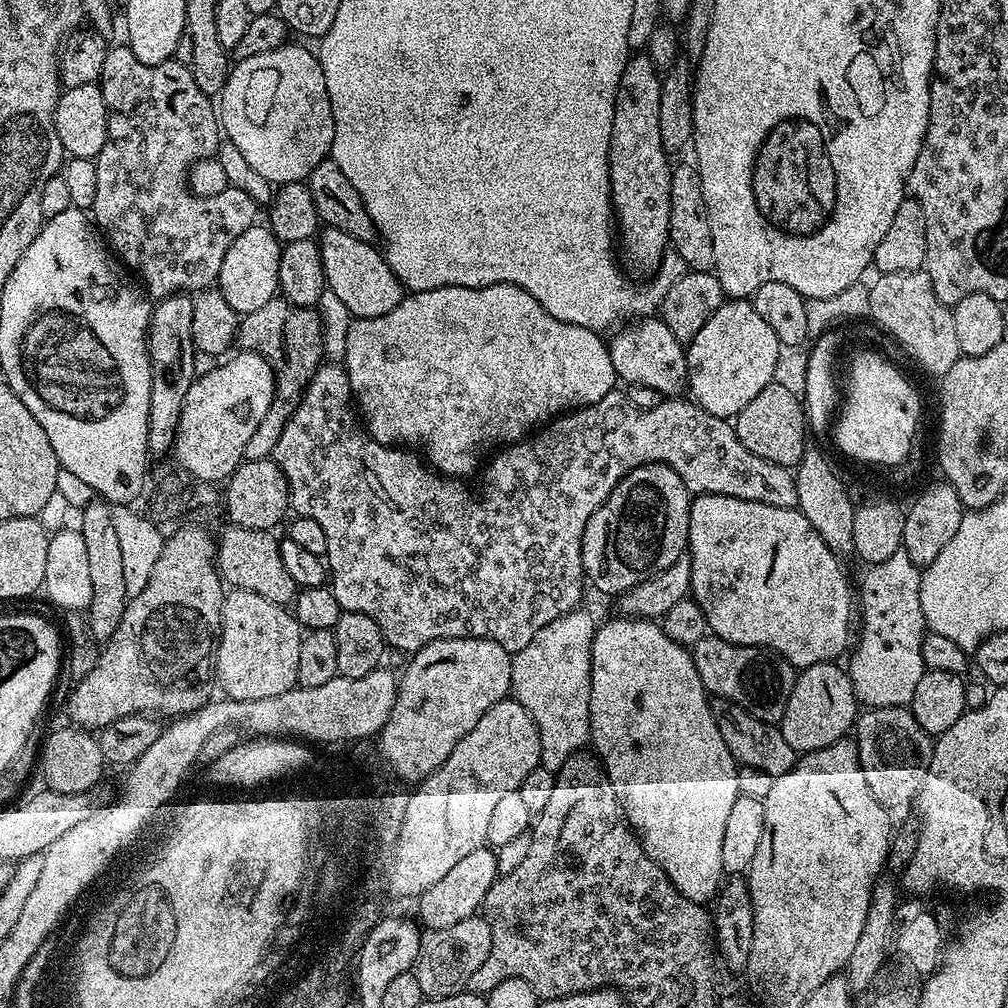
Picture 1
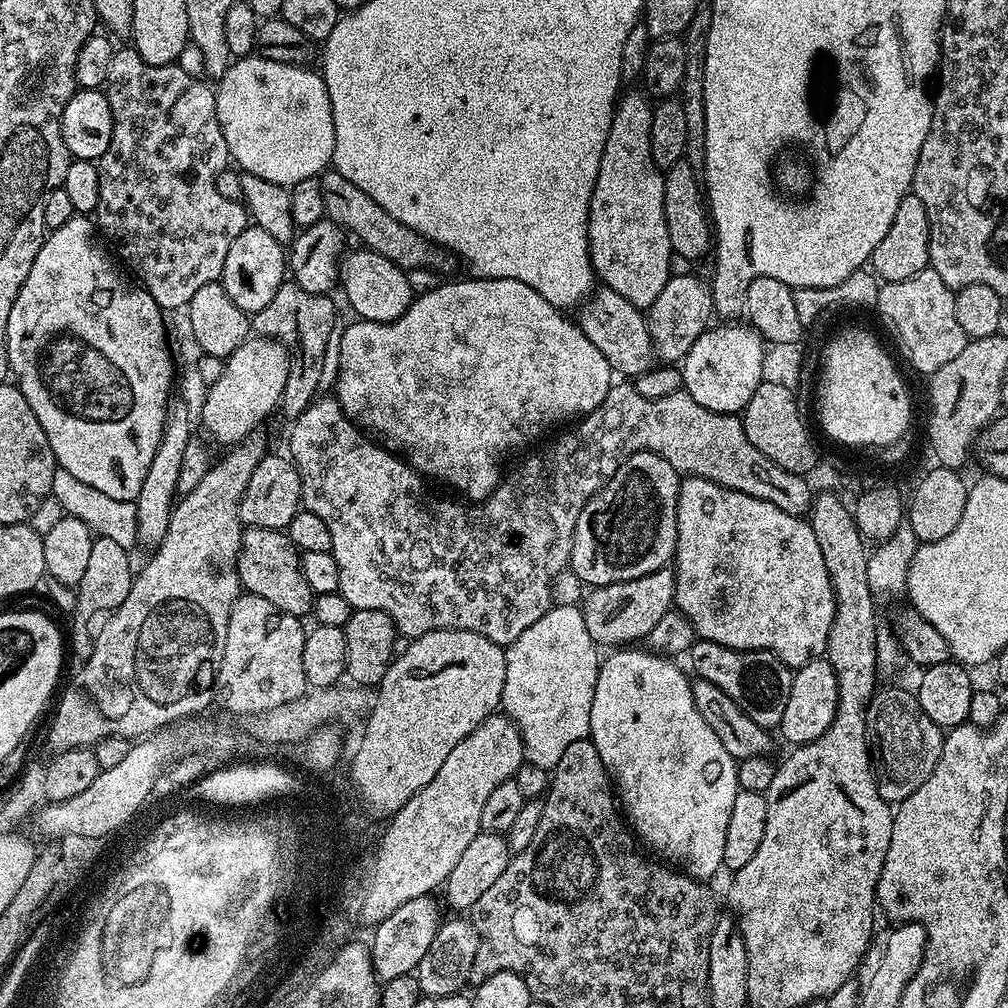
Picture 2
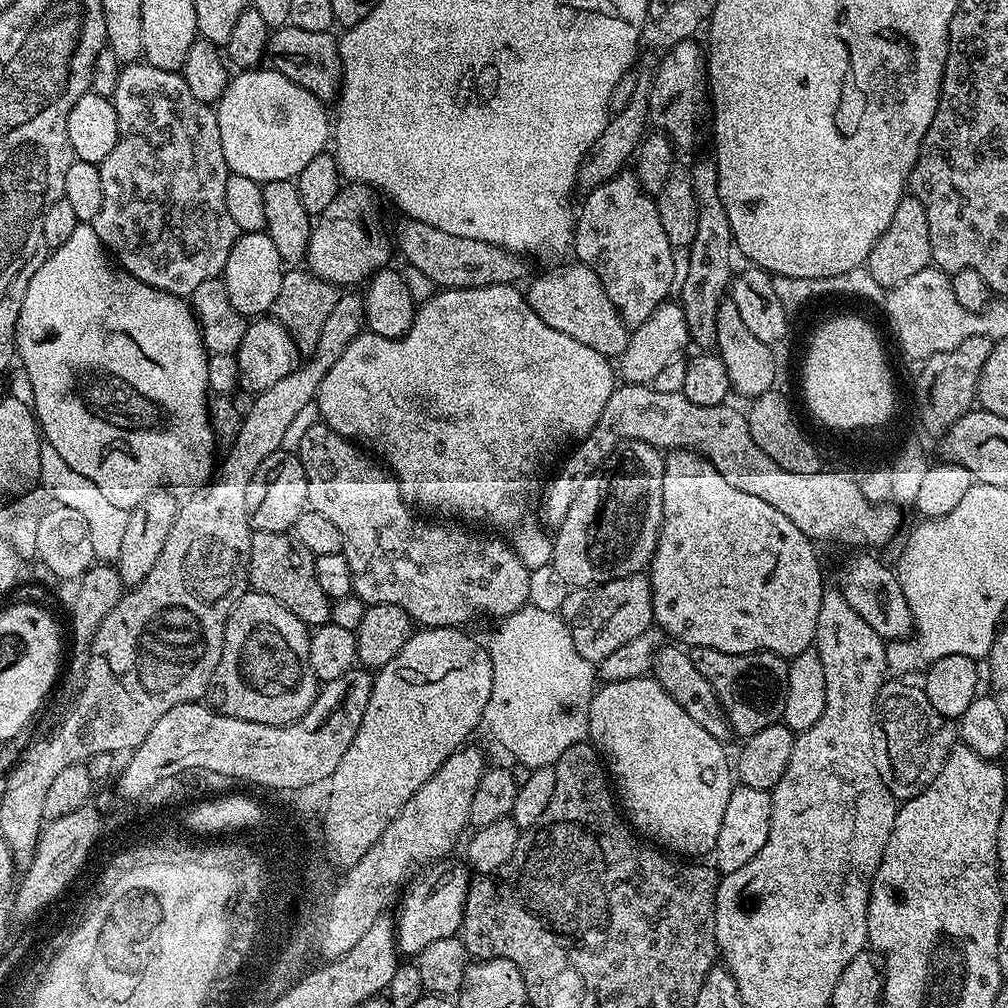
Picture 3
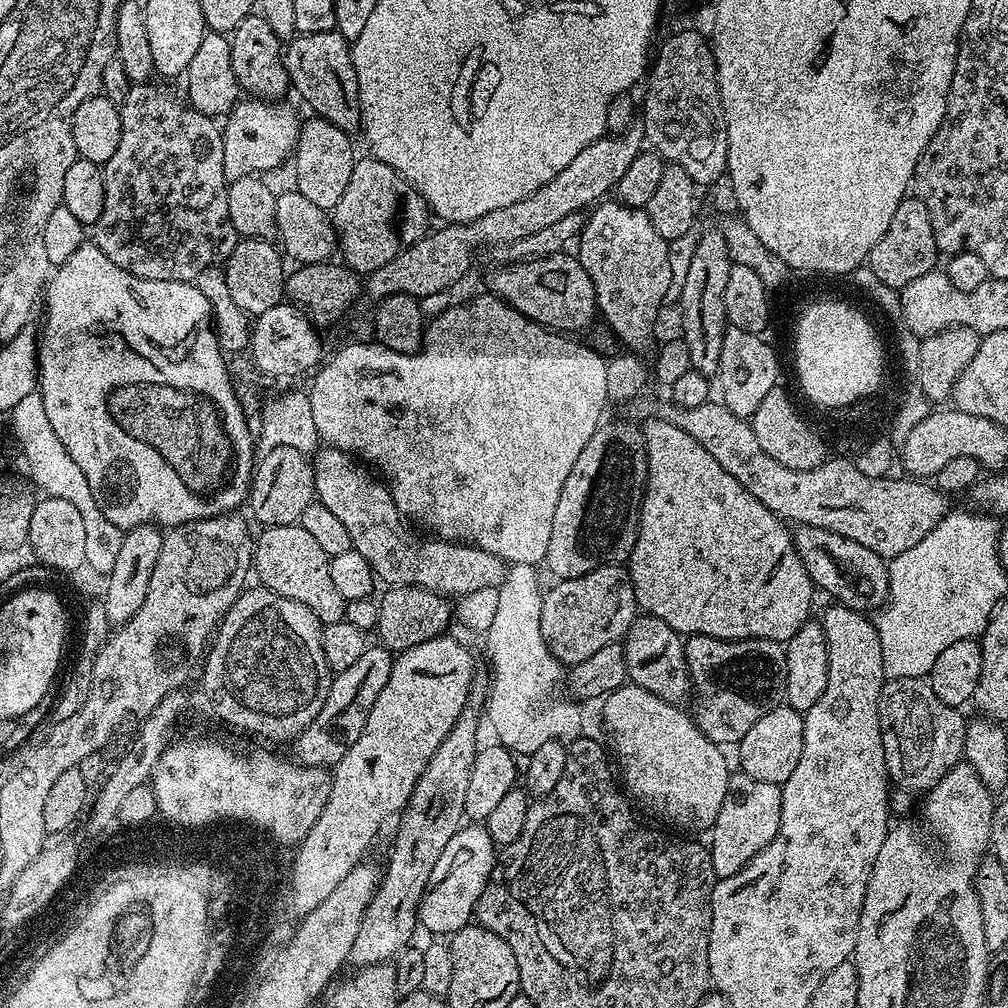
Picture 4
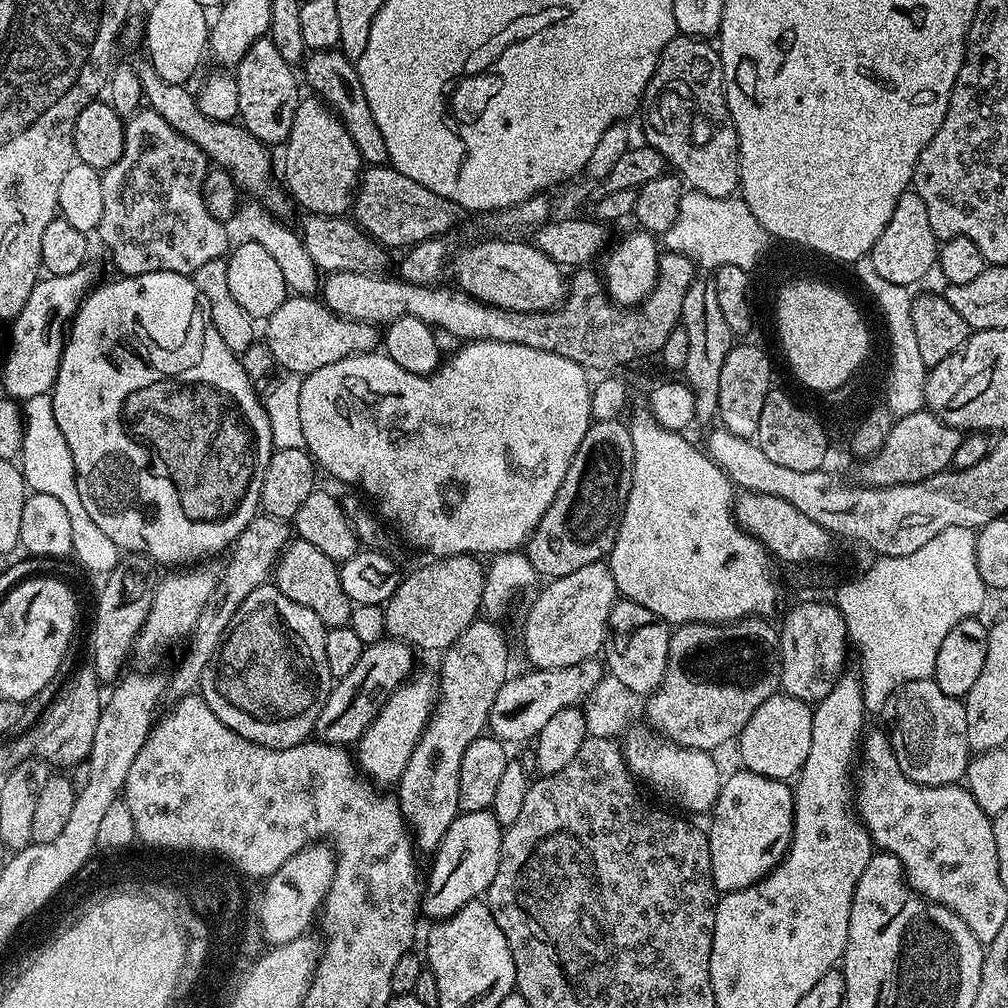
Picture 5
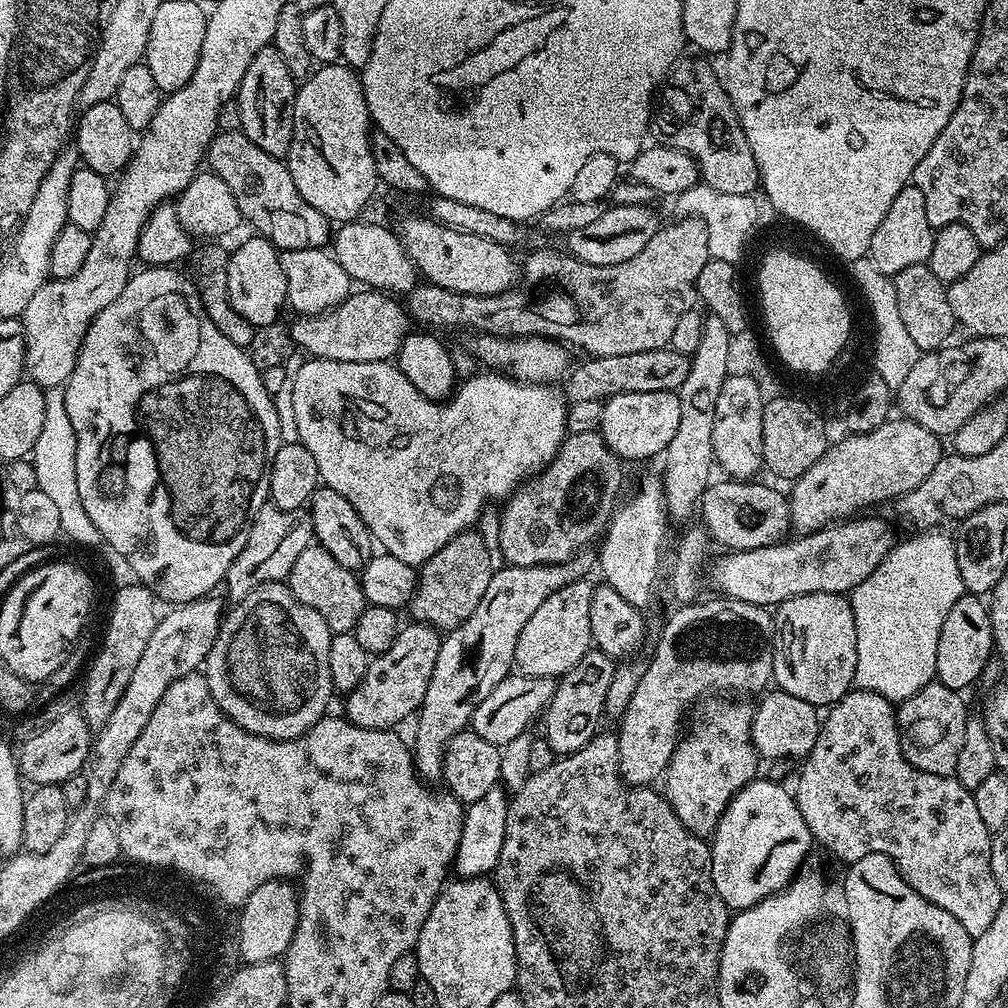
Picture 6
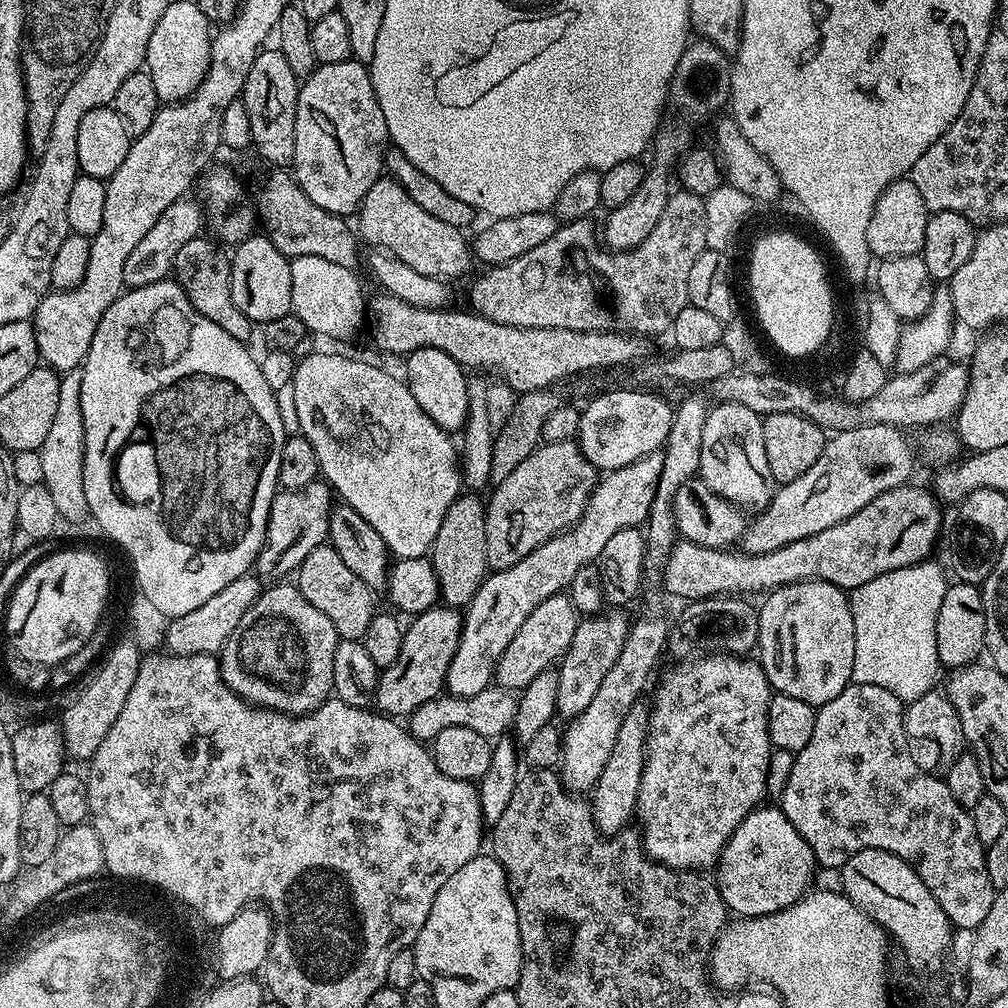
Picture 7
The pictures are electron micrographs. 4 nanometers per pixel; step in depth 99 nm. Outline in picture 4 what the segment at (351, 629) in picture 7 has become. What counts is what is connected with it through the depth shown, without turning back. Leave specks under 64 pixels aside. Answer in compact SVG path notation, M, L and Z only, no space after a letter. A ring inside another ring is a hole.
M299 522L286 526L268 526L261 532L264 533L255 537L252 549L254 576L260 579L257 581L282 598L302 602L302 606L306 606L306 610L310 610L320 619L321 625L333 624L344 619L346 602L342 598L342 594L338 594L338 590L330 578L330 566L328 565L330 557L326 554L326 550L322 550L322 546L318 546L317 540Z

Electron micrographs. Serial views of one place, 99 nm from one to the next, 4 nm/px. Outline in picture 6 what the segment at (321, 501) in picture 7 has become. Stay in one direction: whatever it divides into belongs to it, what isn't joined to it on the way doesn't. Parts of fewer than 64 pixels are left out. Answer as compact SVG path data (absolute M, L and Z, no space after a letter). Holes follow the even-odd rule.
M267 503L258 510L250 526L250 538L246 538L246 546L242 546L238 558L230 562L230 570L226 577L227 599L239 602L249 596L256 588L263 584L275 584L287 581L294 561L302 550L306 550L313 543L312 514L304 508L282 510L274 503Z

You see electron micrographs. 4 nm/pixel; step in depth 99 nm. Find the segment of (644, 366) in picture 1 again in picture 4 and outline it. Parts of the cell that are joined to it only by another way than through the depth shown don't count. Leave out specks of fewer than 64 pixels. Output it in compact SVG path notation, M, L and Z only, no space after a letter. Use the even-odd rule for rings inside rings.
M568 255L547 256L541 260L522 260L497 267L496 273L492 276L491 295L499 296L511 308L518 310L518 314L533 320L535 324L541 324L544 328L553 329L561 334L580 334L576 332L582 331L592 319L597 319L596 295L594 282L590 282L590 274L586 274L575 255Z

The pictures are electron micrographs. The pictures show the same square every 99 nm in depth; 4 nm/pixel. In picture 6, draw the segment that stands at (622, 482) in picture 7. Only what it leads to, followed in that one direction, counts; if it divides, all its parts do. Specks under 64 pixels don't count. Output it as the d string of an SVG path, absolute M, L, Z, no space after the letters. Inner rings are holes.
M588 550L578 552L561 564L497 567L474 614L441 639L438 662L434 662L434 674L430 674L430 686L426 686L426 698L414 720L416 744L411 745L412 762L421 781L439 781L443 777L444 751L450 738L471 725L474 710L486 702L486 694L513 671L514 650L522 626L530 622L530 614L534 614L550 594L562 590L562 586L570 586L570 582L585 579L591 568L593 571L594 556L590 553Z

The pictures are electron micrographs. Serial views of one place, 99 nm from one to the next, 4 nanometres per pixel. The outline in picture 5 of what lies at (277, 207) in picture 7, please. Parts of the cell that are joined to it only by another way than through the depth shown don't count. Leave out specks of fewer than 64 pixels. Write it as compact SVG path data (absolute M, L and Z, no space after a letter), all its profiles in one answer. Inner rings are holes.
M141 60L135 63L135 70L138 74L138 82L142 82L142 94L144 95L144 104L153 108L174 130L193 140L201 150L207 154L209 161L215 167L230 174L232 183L236 185L241 193L252 192L248 194L260 194L268 188L268 183L272 180L272 156L267 147L261 144L254 134L250 134L239 123L227 120L218 122L206 118L202 110L198 110L196 105L196 96L188 93L189 90L183 84L171 84L166 82L166 78L158 78L158 70L147 60Z

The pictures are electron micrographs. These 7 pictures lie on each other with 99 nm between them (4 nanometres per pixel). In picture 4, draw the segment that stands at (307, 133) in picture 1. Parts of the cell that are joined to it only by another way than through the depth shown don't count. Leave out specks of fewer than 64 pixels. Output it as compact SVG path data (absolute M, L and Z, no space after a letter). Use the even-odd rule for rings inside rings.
M244 98L237 103L236 107L232 109L231 112L228 113L226 119L222 124L222 135L224 141L222 142L222 166L224 167L224 178L225 181L231 182L233 180L237 180L238 178L242 178L243 176L251 176L253 174L268 174L264 172L268 172L271 170L275 164L280 164L284 159L291 157L293 153L296 151L296 143L298 142L298 138L300 137L300 125L302 123L301 117L296 117L296 112L292 108L276 108L280 106L273 106L271 103L265 102L259 98Z

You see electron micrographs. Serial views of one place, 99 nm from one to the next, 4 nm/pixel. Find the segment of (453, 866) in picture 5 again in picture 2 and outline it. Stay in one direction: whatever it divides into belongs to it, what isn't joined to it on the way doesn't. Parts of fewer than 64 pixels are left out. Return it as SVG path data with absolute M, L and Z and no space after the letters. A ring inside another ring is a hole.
M430 894L419 895L394 910L390 917L374 929L370 949L373 970L380 982L415 973L418 962L422 962L442 923L442 915L440 916L438 904L434 899L436 898Z

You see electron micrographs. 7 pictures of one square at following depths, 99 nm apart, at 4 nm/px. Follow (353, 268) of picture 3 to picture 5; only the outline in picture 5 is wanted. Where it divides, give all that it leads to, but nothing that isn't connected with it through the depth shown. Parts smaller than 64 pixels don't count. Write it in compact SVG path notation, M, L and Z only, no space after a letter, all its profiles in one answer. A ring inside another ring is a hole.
M387 163L363 169L360 186L356 190L355 212L355 223L359 224L365 234L388 250L407 250L424 240L443 237L443 232L450 231L462 216L462 209L457 204L442 198L442 194L434 194L434 190L422 186L422 182L406 178L406 174Z

